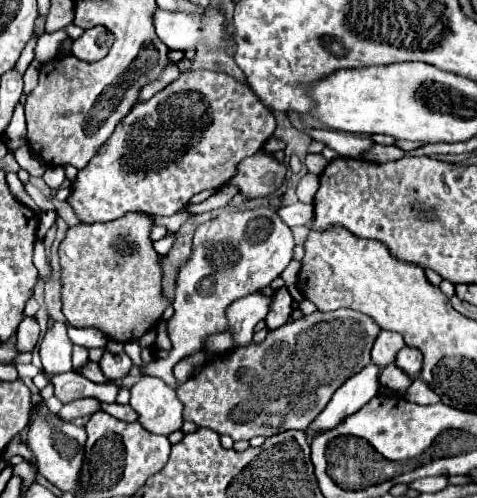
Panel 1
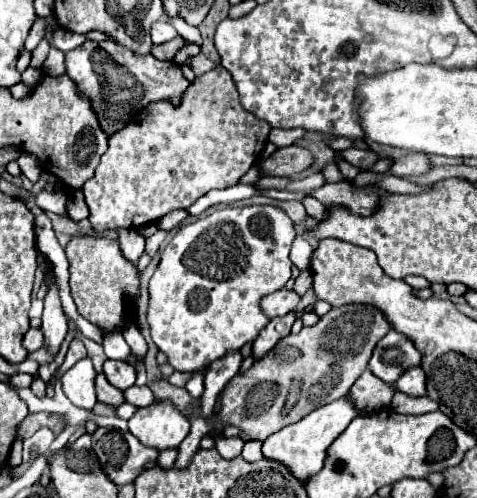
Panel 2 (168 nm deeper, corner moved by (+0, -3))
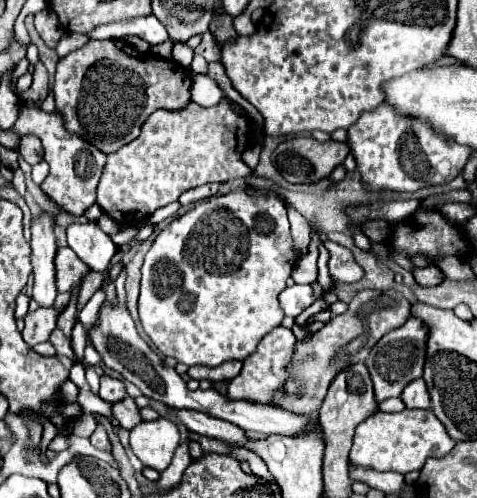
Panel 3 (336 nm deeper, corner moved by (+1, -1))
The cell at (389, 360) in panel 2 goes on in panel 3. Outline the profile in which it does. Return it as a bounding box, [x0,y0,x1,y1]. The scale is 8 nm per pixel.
[366,316,428,404]

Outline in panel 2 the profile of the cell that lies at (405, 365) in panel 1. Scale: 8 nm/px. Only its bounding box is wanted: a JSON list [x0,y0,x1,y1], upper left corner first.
[397,366,425,396]

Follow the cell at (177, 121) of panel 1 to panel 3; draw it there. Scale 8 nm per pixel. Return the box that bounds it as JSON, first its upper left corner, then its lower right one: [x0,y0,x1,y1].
[96,100,252,226]

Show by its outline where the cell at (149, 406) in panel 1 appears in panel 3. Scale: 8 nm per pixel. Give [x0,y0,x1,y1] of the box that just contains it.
[130,418,180,472]

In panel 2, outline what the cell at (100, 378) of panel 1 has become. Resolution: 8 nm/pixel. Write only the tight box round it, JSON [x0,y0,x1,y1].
[95,372,123,406]

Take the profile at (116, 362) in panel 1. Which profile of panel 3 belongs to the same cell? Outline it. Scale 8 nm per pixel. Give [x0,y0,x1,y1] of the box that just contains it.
[98,374,126,404]

